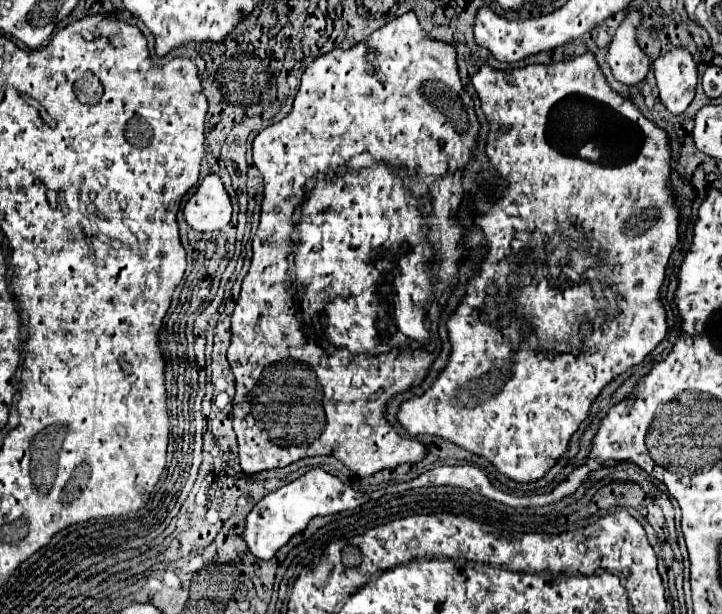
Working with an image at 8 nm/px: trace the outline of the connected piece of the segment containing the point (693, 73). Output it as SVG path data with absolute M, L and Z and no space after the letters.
M682 47L672 48L654 62L654 70L662 104L672 114L682 114L694 100L698 82L698 66L690 52Z

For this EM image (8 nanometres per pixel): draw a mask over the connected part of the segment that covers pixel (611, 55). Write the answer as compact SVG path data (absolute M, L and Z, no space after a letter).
M630 8L608 48L608 64L616 80L620 80L622 84L640 84L650 70L650 58L642 52L636 40L636 30L640 22L642 12Z

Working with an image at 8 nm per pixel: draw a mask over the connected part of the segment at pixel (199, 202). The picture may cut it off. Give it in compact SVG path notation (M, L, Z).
M208 174L196 194L184 206L184 218L188 226L202 232L222 230L232 216L232 204L222 180L216 174Z

